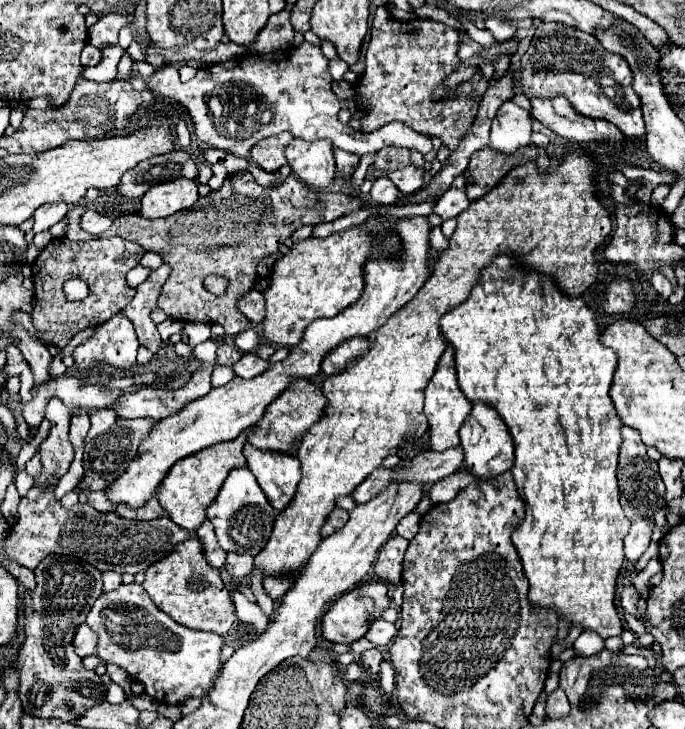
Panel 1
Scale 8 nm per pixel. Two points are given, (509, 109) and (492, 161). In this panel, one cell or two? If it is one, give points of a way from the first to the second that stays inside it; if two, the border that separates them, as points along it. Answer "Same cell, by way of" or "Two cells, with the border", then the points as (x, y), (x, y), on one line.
Two cells, with the border (488, 147), (504, 152), (504, 155), (511, 155), (513, 152), (518, 151), (519, 148), (527, 147), (527, 144), (531, 143)

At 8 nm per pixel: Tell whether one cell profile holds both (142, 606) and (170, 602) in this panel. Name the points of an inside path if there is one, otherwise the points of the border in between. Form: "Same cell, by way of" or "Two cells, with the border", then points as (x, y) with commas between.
Two cells, with the border (142, 584), (150, 599), (155, 603), (155, 606), (165, 612), (167, 616), (173, 618), (177, 624), (193, 630), (216, 632), (228, 638)

